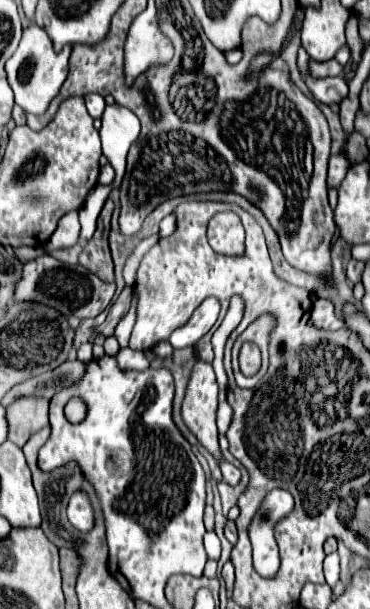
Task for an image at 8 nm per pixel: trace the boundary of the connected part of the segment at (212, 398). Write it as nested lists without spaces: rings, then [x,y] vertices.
[[[198,360],[192,368],[192,374],[190,374],[190,380],[186,384],[186,394],[184,394],[184,400],[182,400],[182,420],[184,424],[190,428],[190,432],[198,438],[198,442],[216,458],[218,466],[220,466],[220,472],[222,472],[222,478],[224,482],[228,484],[238,484],[240,480],[240,470],[226,462],[222,458],[222,452],[220,452],[220,446],[218,446],[218,428],[216,428],[216,406],[218,406],[218,384],[216,384],[216,378],[212,374],[212,364],[208,362],[202,362]]]

